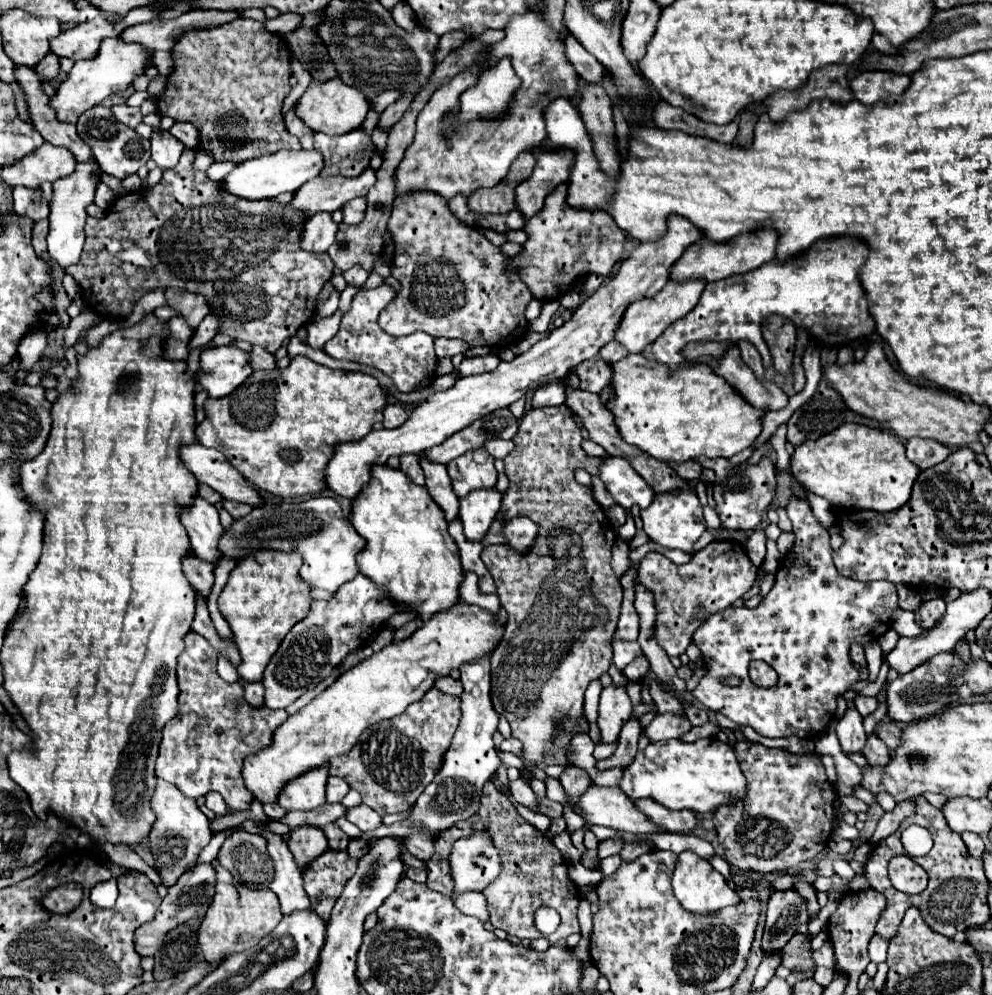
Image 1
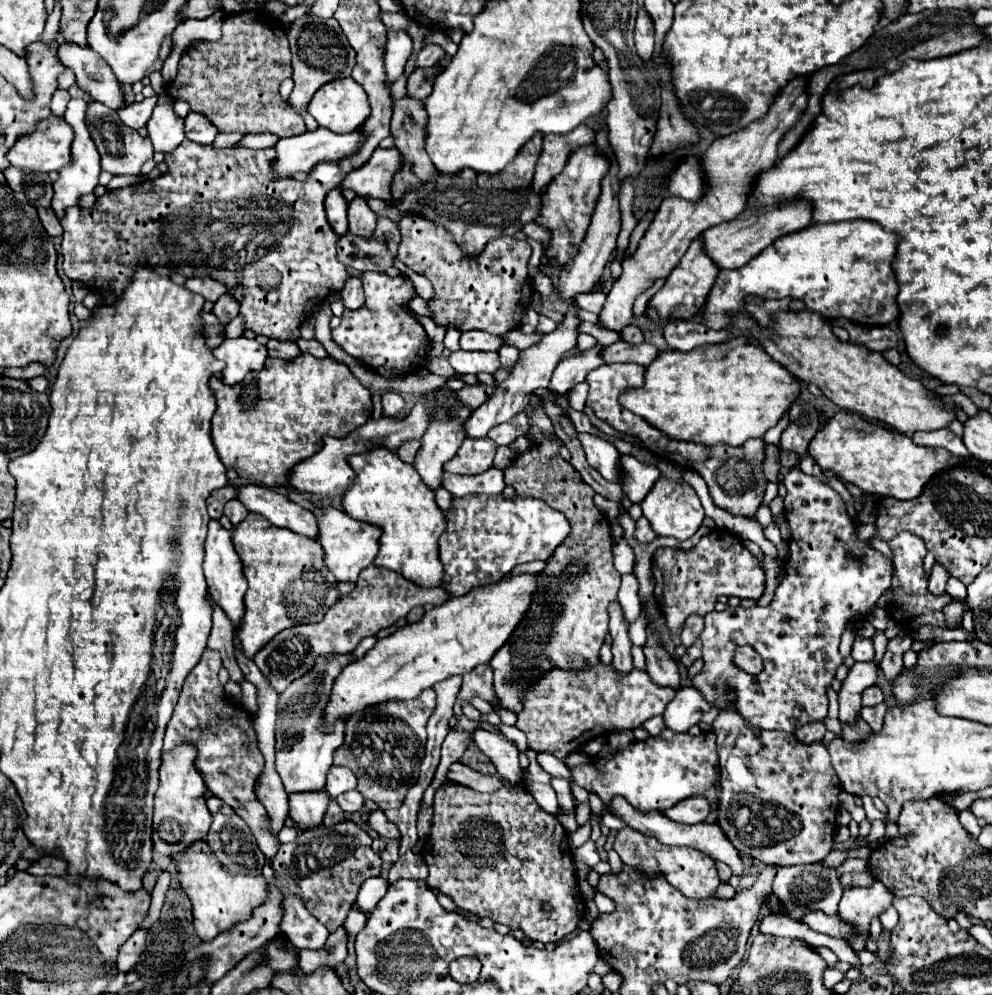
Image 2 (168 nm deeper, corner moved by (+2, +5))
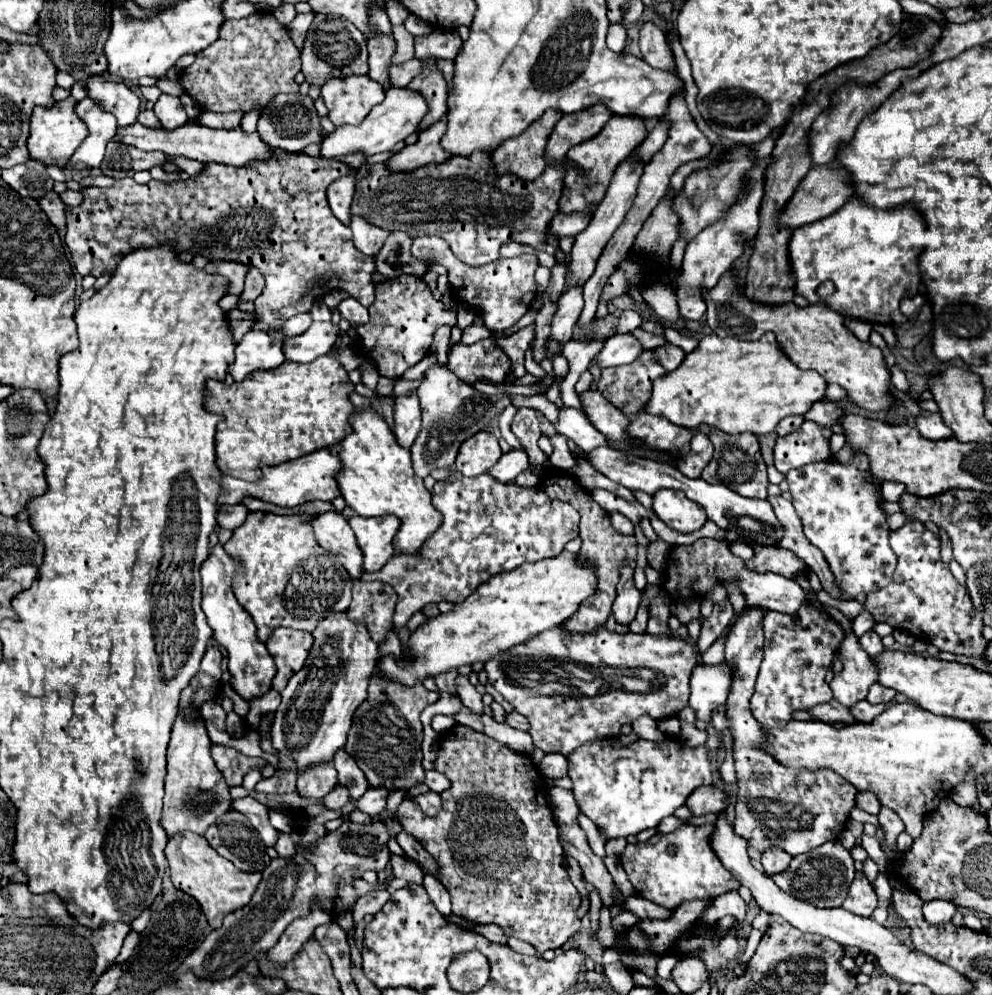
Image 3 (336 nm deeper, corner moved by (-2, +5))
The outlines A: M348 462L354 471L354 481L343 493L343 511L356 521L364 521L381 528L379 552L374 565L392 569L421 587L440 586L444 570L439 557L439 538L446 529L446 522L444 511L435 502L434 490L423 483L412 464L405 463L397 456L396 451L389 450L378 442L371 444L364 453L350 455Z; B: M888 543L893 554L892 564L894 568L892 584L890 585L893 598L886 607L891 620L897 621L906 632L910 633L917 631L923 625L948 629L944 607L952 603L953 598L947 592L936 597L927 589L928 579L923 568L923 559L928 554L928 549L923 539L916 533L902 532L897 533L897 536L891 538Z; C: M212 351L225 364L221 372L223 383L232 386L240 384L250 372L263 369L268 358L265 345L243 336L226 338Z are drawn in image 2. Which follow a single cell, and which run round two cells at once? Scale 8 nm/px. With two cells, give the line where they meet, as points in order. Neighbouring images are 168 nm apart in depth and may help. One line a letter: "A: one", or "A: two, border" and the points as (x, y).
A: one
B: one
C: one

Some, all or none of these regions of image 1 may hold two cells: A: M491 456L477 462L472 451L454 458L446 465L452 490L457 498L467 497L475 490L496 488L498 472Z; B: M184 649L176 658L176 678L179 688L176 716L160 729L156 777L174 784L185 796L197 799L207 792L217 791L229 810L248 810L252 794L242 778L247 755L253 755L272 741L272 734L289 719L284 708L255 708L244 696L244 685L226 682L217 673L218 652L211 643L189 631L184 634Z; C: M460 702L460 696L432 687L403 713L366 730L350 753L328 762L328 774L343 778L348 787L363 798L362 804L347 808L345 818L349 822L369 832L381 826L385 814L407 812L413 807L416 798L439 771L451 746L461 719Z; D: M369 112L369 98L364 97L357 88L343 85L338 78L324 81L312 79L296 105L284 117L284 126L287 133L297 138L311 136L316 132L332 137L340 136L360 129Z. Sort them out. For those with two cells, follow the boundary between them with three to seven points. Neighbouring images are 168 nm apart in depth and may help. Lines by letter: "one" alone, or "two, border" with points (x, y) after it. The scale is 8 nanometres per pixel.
A: one
B: one
C: two, border (362, 803), (370, 806), (382, 817)
D: two, border (293, 108), (294, 113), (314, 132)

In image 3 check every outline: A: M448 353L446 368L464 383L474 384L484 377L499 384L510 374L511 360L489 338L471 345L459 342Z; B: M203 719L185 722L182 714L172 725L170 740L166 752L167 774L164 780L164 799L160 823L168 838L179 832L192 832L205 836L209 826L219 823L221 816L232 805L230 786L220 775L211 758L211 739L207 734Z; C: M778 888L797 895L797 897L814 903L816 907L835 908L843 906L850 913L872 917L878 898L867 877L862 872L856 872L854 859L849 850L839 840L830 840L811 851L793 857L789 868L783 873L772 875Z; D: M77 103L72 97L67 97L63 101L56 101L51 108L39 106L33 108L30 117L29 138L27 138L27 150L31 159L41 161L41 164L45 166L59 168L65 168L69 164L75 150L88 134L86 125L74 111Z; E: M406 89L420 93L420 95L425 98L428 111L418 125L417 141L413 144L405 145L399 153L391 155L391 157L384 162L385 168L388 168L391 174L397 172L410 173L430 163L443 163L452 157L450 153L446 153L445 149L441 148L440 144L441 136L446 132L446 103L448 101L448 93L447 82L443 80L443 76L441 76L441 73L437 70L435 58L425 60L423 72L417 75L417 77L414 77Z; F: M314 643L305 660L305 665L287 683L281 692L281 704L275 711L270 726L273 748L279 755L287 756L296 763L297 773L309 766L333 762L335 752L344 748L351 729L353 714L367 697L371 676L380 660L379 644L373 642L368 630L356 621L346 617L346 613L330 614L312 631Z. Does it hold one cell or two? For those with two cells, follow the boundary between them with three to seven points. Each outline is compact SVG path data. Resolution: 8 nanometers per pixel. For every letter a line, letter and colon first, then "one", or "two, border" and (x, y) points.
A: one
B: one
C: two, border (856, 872), (848, 886), (847, 895), (842, 905)
D: one
E: two, border (445, 116), (431, 125), (418, 132)
F: one

